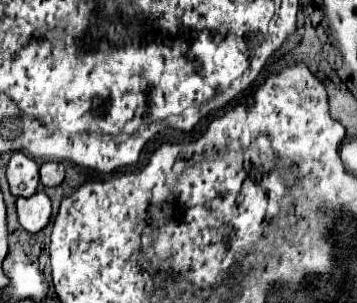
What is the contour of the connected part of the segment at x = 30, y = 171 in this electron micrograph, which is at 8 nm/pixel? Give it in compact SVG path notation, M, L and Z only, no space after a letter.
M13 152L9 166L7 166L7 180L13 196L29 198L35 194L39 184L39 166L33 158L25 156L23 152Z

